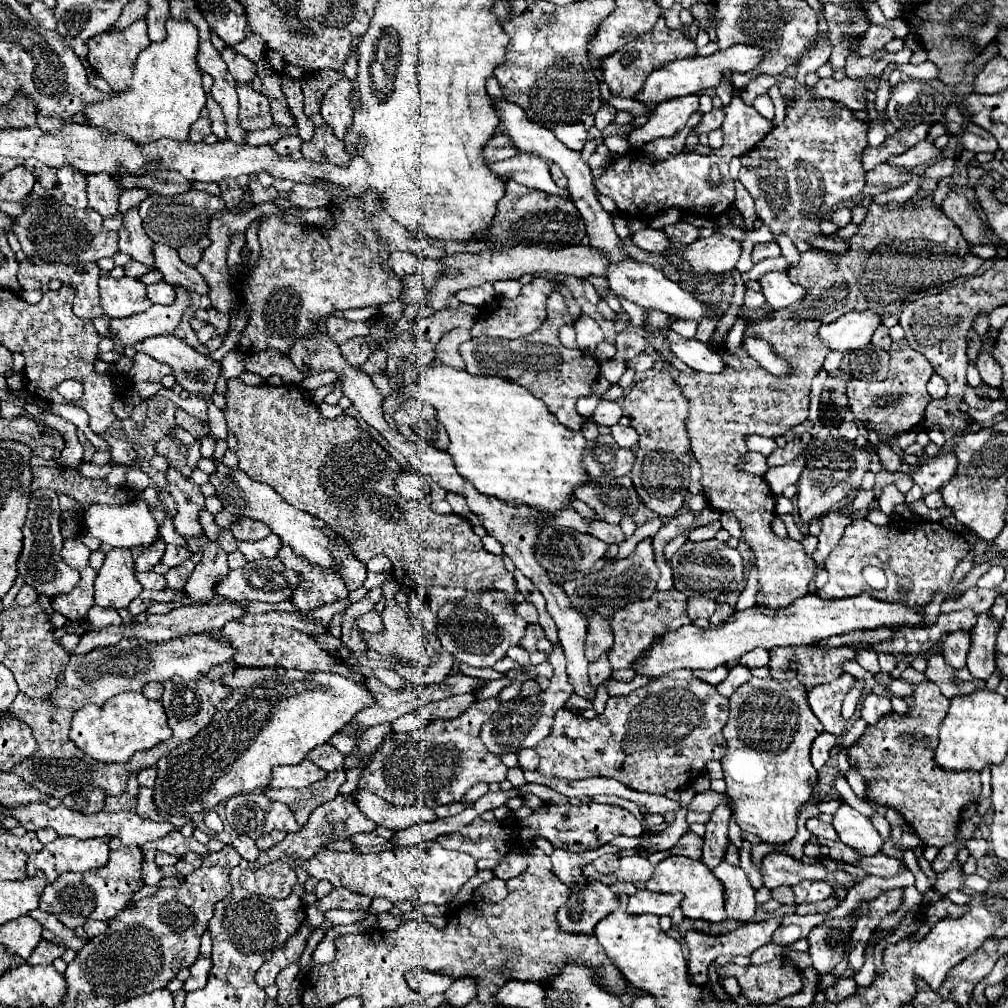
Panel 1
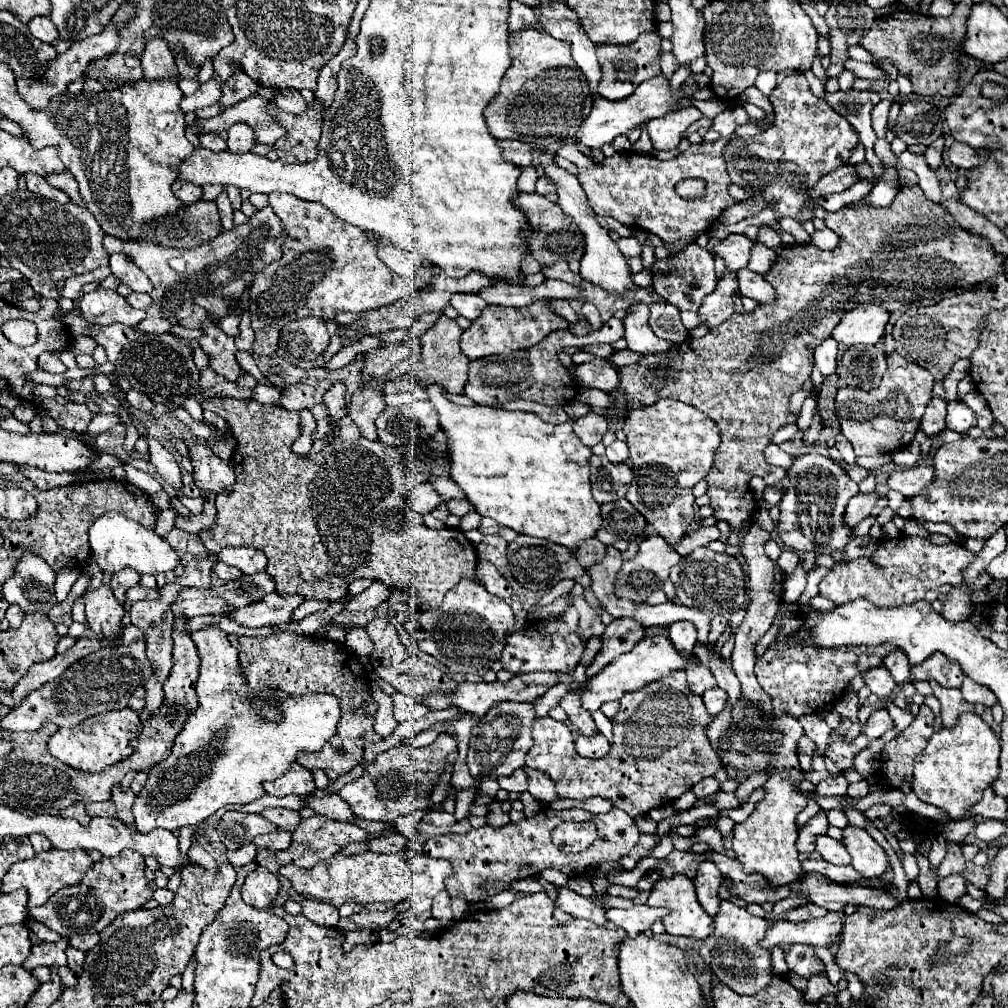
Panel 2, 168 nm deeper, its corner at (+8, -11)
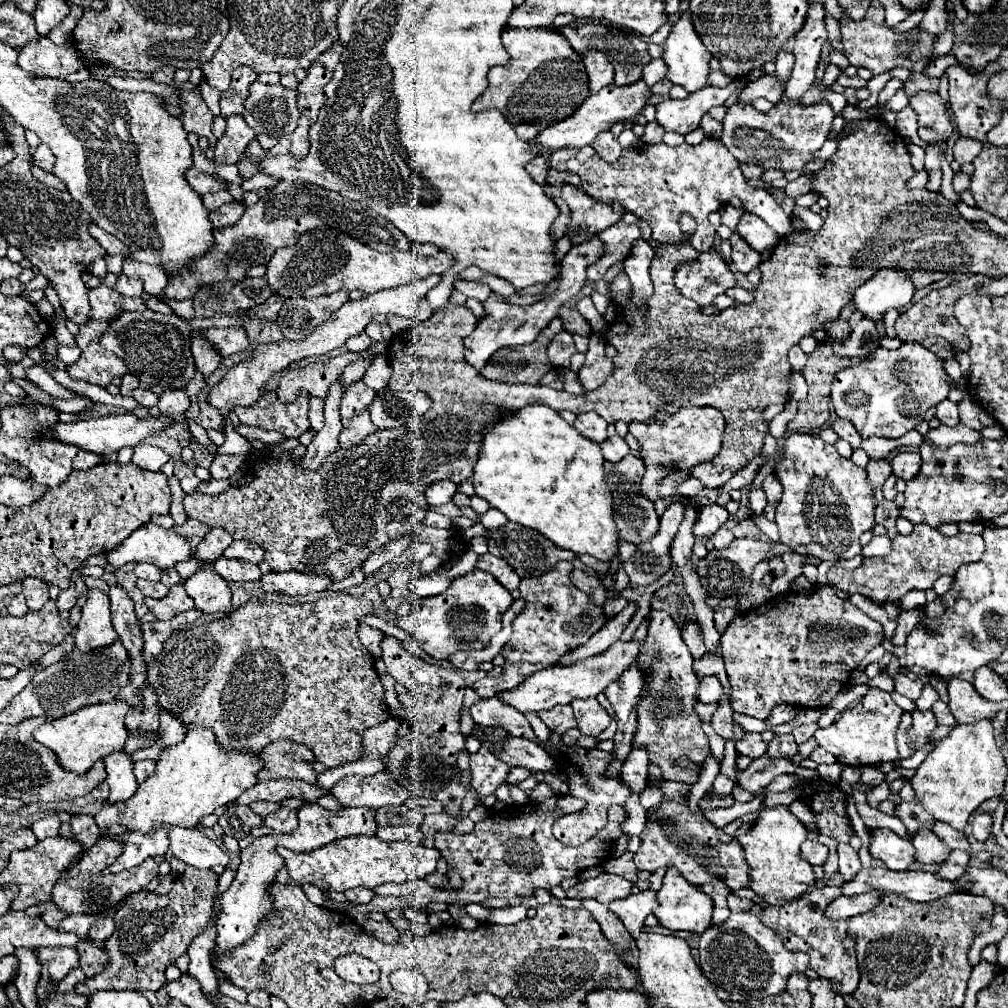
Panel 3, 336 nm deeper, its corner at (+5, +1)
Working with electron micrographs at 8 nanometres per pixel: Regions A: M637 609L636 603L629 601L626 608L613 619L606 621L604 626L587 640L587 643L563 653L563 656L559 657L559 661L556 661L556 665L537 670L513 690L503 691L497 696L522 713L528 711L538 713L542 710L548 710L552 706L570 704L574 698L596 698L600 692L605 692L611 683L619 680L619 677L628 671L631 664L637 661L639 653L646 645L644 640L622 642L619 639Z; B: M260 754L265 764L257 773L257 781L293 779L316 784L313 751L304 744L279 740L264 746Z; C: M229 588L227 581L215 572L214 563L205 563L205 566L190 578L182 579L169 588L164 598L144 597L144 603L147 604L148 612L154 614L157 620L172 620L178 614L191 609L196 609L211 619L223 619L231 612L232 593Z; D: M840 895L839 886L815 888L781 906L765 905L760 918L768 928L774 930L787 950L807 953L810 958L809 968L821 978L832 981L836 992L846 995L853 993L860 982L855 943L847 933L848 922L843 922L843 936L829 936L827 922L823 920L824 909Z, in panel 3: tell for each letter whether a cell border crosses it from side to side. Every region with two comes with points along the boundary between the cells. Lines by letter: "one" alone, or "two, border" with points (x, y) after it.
A: two, border (619, 640), (614, 641), (601, 654), (579, 659), (569, 666), (556, 665)
B: one
C: two, border (185, 580), (183, 588), (192, 599), (194, 608)
D: one

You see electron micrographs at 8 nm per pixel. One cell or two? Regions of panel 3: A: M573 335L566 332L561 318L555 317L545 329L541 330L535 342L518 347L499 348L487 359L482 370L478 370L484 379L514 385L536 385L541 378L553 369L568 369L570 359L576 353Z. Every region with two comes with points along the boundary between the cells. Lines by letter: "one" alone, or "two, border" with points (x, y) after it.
A: two, border (564, 329), (550, 341), (546, 348), (545, 353), (554, 368)

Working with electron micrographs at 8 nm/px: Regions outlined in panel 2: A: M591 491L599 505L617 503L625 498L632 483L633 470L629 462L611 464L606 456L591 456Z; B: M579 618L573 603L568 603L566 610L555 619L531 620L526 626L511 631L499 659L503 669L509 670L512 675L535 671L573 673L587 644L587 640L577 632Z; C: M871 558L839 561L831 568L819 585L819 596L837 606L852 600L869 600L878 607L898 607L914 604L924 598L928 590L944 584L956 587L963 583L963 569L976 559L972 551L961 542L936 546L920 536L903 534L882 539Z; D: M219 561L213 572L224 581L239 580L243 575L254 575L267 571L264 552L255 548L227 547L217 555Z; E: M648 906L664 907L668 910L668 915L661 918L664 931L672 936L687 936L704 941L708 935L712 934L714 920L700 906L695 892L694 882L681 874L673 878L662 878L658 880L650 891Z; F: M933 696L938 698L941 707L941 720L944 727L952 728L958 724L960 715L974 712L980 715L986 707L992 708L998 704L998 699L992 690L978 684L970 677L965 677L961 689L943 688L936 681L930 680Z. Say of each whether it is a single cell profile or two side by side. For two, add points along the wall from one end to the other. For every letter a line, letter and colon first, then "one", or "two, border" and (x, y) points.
A: one
B: one
C: one
D: two, border (219, 561), (234, 565), (243, 574)
E: one
F: two, border (961, 689), (961, 694), (967, 701), (982, 704), (985, 707)

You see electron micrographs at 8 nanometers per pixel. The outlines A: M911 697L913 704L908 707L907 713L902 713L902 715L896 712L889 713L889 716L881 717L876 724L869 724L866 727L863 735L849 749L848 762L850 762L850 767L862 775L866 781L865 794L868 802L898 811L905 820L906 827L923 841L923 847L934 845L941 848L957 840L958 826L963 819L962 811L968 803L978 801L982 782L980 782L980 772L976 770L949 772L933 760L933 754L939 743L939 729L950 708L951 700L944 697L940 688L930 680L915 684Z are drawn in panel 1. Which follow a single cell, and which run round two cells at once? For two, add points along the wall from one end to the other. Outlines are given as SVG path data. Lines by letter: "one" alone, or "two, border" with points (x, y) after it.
A: one

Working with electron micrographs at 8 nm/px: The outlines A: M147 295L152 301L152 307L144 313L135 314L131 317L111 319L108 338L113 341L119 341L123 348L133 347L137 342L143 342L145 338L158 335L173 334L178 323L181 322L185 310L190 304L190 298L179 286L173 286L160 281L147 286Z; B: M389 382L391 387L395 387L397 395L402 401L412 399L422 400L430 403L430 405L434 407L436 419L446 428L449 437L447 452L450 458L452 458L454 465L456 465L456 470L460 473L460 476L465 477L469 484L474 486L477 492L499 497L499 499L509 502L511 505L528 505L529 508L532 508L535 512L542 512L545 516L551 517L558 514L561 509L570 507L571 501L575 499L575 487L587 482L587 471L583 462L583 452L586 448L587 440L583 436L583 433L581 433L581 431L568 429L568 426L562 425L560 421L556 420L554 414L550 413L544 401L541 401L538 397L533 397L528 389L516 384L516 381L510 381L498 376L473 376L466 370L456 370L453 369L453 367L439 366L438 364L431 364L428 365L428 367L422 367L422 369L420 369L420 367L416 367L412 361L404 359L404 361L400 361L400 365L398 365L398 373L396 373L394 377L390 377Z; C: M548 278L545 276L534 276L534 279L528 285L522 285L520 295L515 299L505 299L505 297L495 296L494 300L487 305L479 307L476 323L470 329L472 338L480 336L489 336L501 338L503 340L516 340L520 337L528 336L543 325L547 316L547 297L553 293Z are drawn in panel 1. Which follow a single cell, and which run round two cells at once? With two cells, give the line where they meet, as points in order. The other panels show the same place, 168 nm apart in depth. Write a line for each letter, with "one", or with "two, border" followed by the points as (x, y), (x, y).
A: two, border (175, 286), (176, 295), (171, 304), (153, 304)
B: one
C: one

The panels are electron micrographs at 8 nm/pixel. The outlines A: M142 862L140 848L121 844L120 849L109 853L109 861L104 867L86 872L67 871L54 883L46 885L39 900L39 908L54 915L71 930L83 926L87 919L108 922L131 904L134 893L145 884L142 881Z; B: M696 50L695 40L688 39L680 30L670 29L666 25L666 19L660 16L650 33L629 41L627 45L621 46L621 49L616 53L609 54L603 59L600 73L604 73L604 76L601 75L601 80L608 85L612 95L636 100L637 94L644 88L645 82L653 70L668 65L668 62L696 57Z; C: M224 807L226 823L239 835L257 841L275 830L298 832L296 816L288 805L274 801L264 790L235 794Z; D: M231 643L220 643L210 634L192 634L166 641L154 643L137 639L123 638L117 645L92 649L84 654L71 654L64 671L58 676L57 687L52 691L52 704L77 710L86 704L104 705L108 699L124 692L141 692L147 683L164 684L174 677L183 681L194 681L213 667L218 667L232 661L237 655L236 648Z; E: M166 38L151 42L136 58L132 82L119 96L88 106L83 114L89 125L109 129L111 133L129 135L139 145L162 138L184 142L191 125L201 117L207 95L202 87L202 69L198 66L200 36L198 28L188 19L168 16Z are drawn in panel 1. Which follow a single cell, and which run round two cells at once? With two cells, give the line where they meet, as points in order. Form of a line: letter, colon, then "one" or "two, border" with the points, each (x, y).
A: one
B: one
C: one
D: one
E: one

